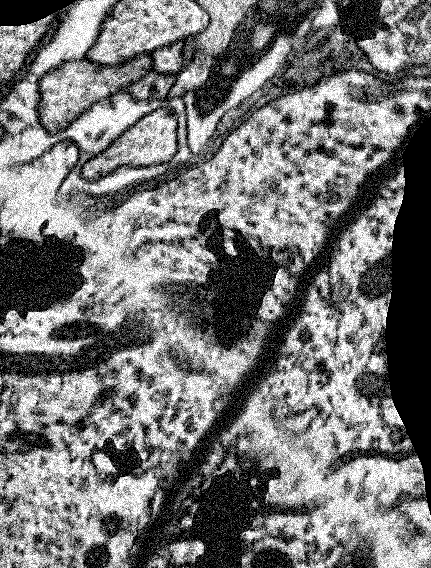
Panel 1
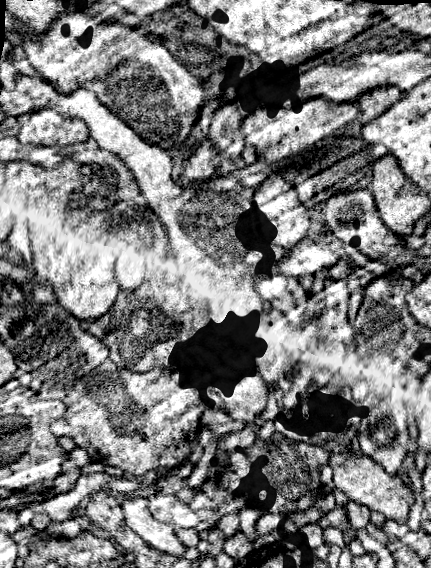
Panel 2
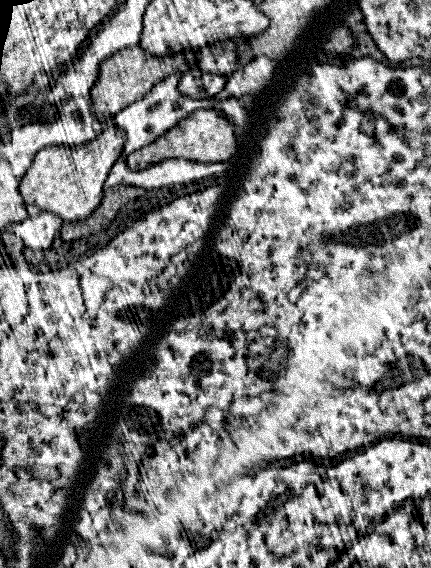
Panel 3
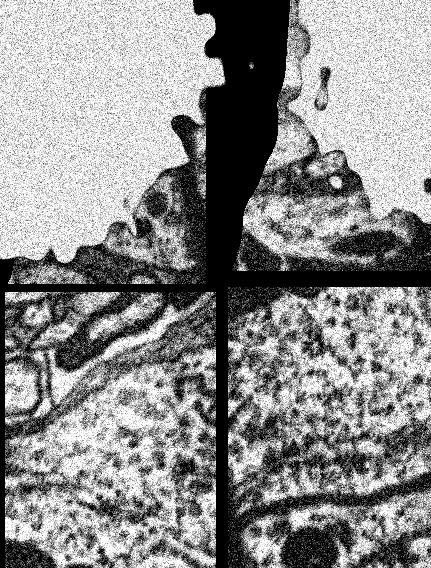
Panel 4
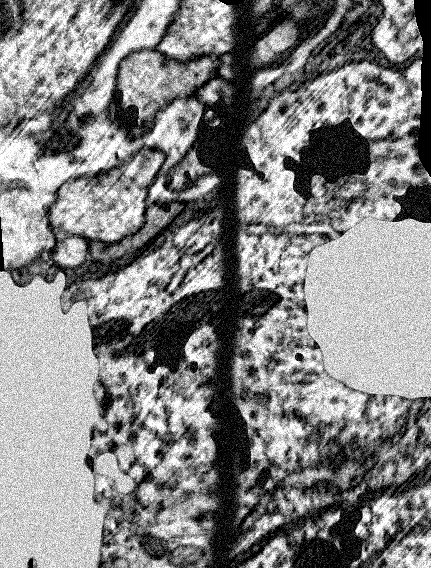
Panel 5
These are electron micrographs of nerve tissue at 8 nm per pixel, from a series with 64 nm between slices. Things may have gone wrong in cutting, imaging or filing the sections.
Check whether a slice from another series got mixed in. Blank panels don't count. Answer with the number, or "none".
2

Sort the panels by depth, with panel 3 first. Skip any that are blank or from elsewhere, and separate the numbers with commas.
3, 1, 4, 5

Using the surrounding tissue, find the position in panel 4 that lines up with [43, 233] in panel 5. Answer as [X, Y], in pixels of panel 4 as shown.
[305, 145]

